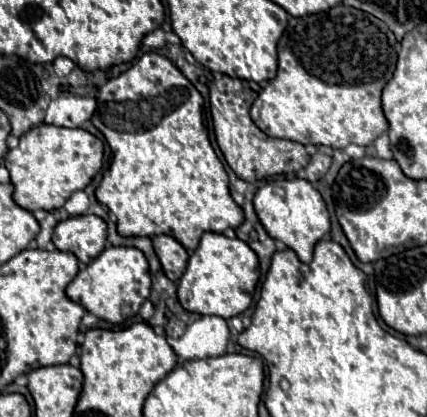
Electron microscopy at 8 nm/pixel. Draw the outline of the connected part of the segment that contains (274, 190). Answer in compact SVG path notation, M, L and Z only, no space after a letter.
M279 177L265 183L257 191L253 203L259 221L263 223L263 227L267 227L267 233L277 241L283 241L289 249L293 249L303 263L311 263L315 243L323 239L331 229L329 211L321 193L305 179Z

